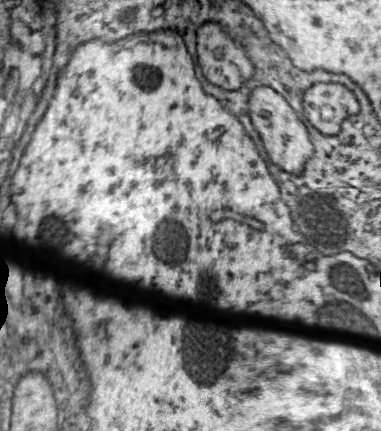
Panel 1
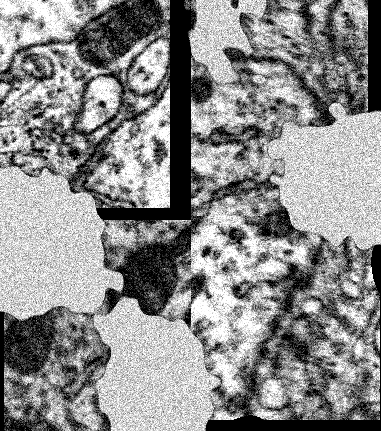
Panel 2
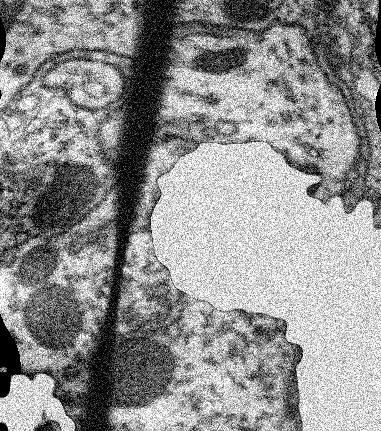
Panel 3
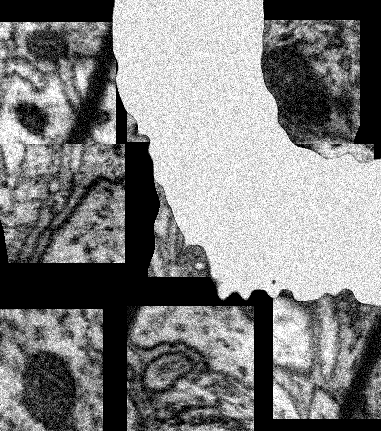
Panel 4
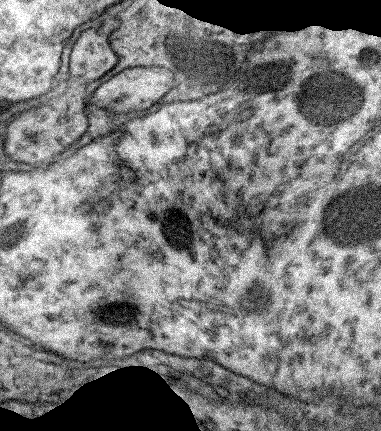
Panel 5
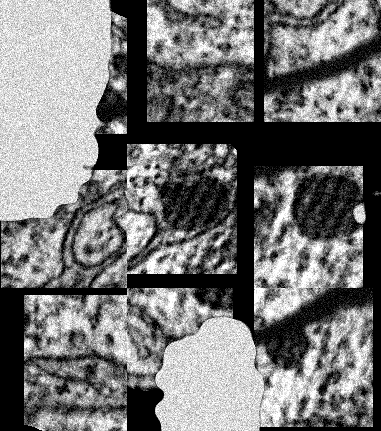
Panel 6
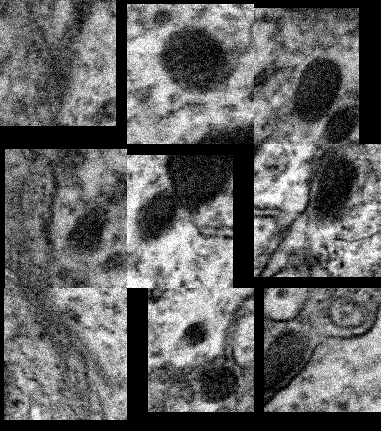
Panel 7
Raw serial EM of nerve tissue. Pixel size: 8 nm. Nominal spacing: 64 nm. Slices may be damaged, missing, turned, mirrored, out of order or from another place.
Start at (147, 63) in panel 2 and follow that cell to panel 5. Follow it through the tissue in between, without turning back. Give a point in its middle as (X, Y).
(42, 132)

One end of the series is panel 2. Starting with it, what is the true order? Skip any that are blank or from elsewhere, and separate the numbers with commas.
2, 7, 4, 1, 3, 6, 5

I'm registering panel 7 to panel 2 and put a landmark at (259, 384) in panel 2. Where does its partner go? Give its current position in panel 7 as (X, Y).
(77, 18)

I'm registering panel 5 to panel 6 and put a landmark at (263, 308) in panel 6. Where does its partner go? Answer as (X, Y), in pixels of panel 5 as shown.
(146, 149)

